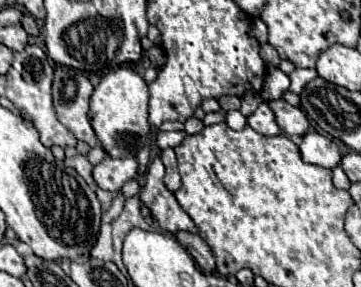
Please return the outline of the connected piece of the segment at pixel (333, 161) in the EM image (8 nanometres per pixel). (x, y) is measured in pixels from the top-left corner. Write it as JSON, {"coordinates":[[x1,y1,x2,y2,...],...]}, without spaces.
{"coordinates":[[310,132,310,134,302,136,300,152,302,152,304,162,310,162,310,164,316,164,322,168,334,168,342,160,338,146,330,138,326,138,318,132]]}

